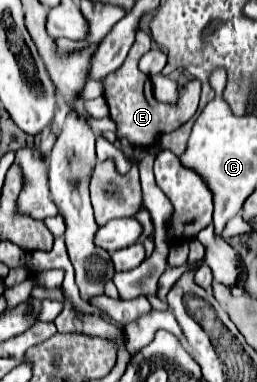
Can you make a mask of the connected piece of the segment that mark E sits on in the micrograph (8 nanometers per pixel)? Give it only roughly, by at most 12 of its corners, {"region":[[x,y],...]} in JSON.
{"region":[[136,33],[124,63],[104,79],[116,135],[148,147],[196,113],[200,81],[176,107],[158,103],[138,69],[152,47]]}

